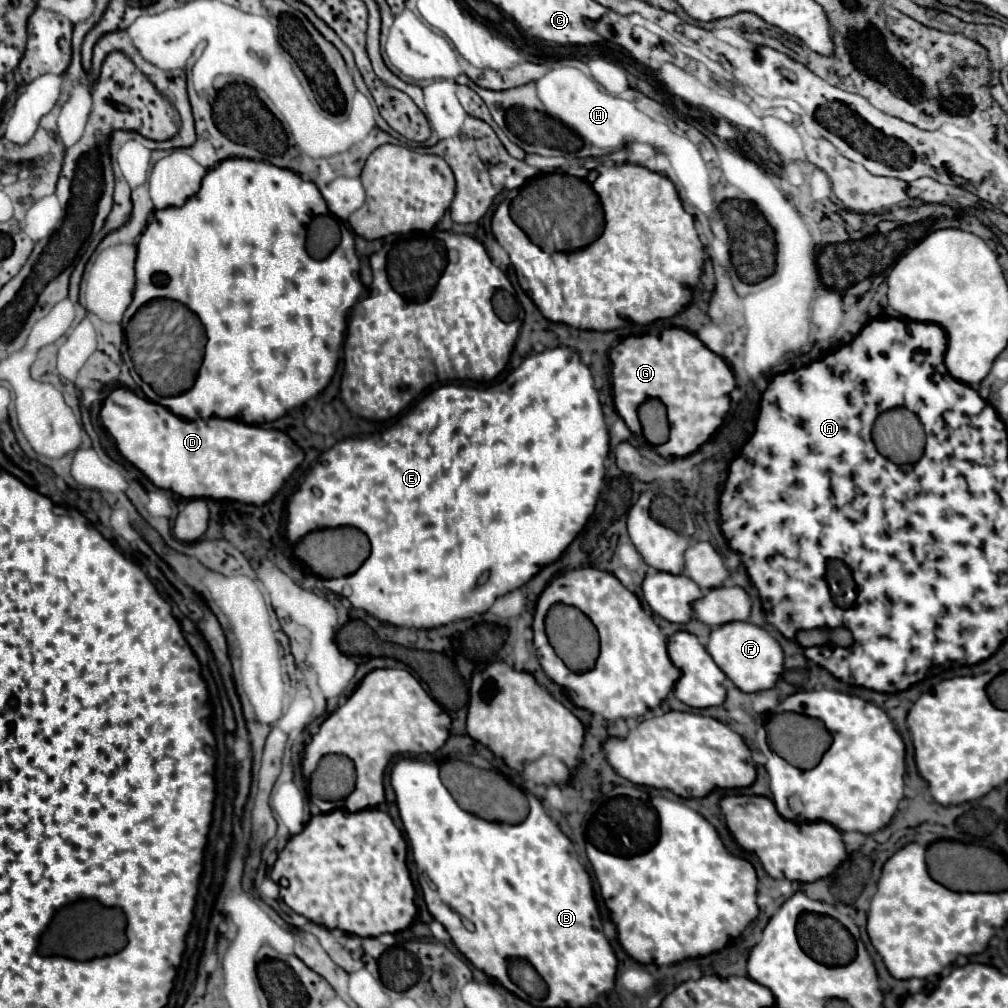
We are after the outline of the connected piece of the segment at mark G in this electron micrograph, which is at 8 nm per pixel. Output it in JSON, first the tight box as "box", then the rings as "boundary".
{"box":[609,328,735,456],"boundary":[[[667,328],[661,334],[645,334],[645,336],[629,336],[623,342],[619,342],[609,352],[611,360],[611,386],[613,386],[613,404],[619,416],[625,420],[627,428],[639,436],[641,426],[635,414],[635,406],[639,406],[647,398],[659,398],[667,406],[667,416],[671,424],[669,440],[655,450],[661,456],[689,456],[693,454],[703,442],[709,440],[709,436],[721,426],[729,406],[731,406],[731,390],[735,388],[735,378],[731,368],[725,364],[721,356],[711,352],[695,334],[683,330],[683,328]]]}

